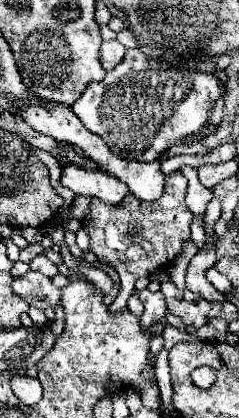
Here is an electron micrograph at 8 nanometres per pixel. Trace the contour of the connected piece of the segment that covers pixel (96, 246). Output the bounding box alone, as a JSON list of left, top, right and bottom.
[83,171,193,309]

